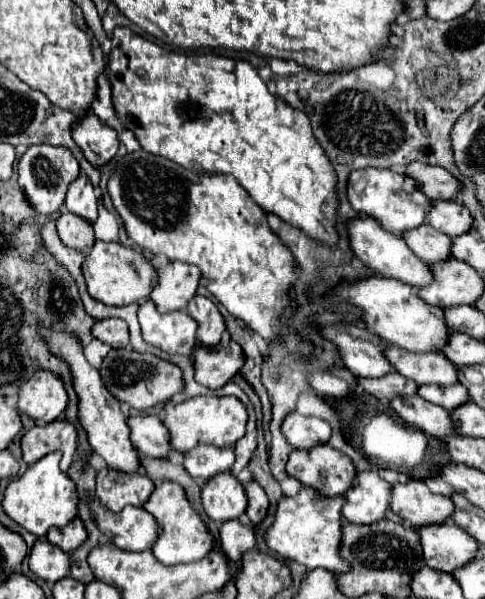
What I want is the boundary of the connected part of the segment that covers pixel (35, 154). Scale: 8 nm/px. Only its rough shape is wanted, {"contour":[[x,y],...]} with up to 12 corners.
{"contour":[[34,144],[18,184],[40,214],[56,214],[80,166],[64,146]]}

